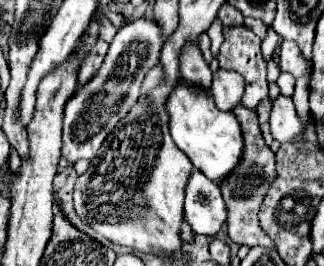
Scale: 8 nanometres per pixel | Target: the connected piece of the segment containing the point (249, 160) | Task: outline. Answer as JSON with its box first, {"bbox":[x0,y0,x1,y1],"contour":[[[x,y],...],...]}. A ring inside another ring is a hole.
{"bbox":[220,104,276,248],"contour":[[[238,104],[234,108],[234,114],[242,126],[242,134],[244,134],[244,156],[242,162],[238,164],[238,168],[220,182],[220,190],[228,208],[228,236],[232,238],[232,242],[240,244],[240,246],[264,246],[264,248],[272,248],[272,240],[262,232],[260,224],[258,224],[258,208],[270,188],[270,184],[276,178],[276,170],[274,170],[274,152],[268,148],[268,144],[262,140],[262,132],[258,126],[258,116],[254,110],[244,108],[242,104]]]}

